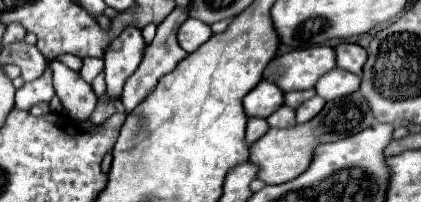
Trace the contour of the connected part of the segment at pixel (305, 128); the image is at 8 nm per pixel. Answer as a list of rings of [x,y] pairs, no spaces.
[[[353,92],[349,96],[327,102],[325,108],[305,124],[295,124],[291,128],[269,128],[265,136],[261,136],[255,144],[249,146],[249,162],[259,168],[257,178],[263,180],[265,184],[283,184],[307,170],[315,146],[353,136],[353,126],[355,132],[361,132],[369,128],[373,122],[375,118],[369,110],[367,100],[363,100],[361,92]]]

